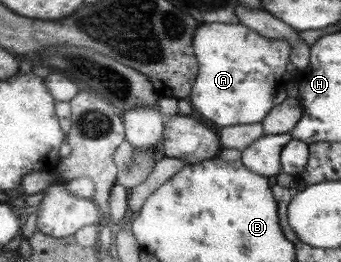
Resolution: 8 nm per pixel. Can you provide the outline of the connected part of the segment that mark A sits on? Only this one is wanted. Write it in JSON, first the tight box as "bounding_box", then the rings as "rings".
{"bounding_box":[185,23,290,128],"rings":[[[203,23],[198,28],[193,41],[194,51],[197,52],[200,71],[193,84],[193,91],[185,104],[194,106],[204,118],[211,120],[219,128],[261,123],[274,107],[286,100],[286,66],[290,62],[290,42],[260,36],[253,29],[246,28],[242,23]]]}

